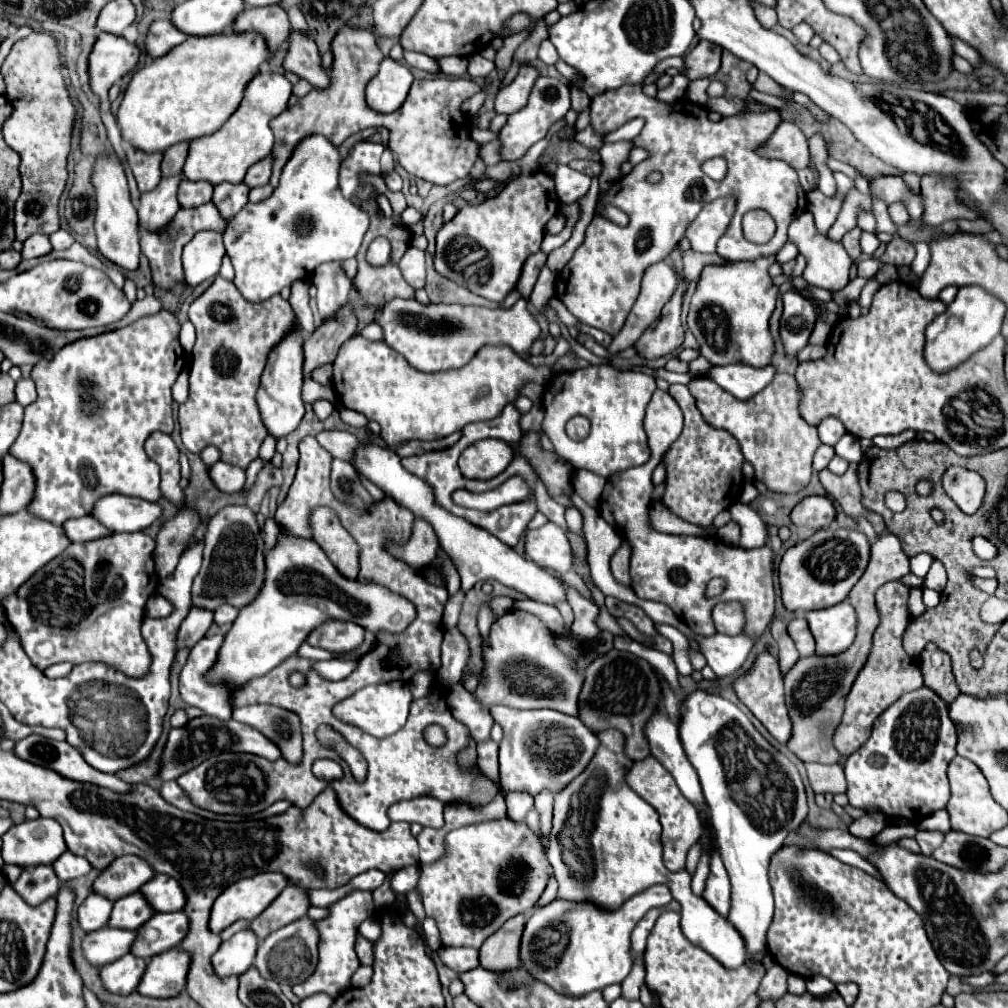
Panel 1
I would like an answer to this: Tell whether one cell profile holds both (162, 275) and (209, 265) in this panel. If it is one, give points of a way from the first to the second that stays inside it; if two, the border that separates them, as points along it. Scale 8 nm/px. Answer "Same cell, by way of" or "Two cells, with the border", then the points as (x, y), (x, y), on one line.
Two cells, with the border (186, 283), (182, 266), (182, 252), (185, 245), (199, 231), (209, 230), (222, 234)

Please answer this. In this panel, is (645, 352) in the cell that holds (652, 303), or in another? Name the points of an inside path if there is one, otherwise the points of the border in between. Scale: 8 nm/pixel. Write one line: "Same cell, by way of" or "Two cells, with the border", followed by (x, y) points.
Two cells, with the border (634, 347), (639, 337), (655, 321), (659, 320), (664, 306), (671, 300), (680, 284)

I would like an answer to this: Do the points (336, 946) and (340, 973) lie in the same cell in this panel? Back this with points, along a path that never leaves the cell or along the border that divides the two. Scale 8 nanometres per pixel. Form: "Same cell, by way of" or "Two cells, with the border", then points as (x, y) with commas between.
Same cell, by way of (345, 961)

